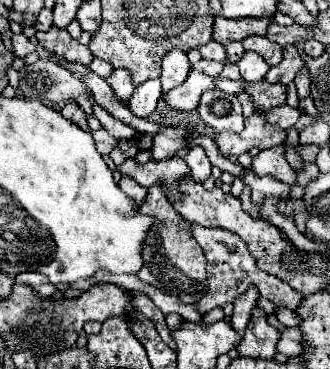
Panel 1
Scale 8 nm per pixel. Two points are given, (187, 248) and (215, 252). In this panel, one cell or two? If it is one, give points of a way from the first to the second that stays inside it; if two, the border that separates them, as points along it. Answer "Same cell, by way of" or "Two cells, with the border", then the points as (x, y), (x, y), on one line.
Two cells, with the border (191, 225), (192, 236), (204, 249), (207, 262), (207, 293), (205, 293), (204, 297), (201, 297), (200, 301), (197, 301), (196, 305)

